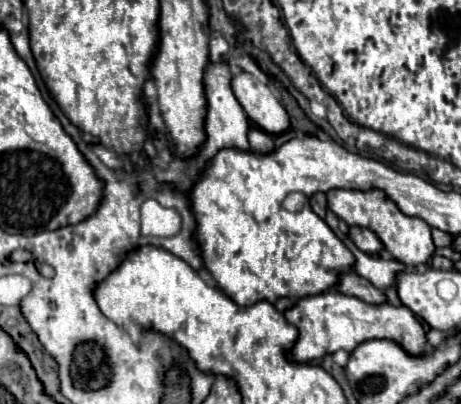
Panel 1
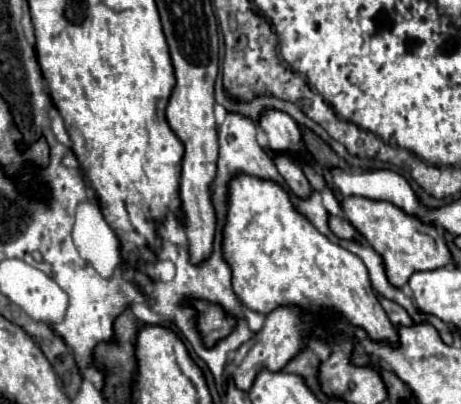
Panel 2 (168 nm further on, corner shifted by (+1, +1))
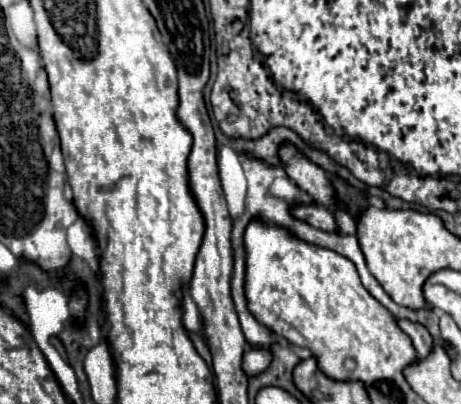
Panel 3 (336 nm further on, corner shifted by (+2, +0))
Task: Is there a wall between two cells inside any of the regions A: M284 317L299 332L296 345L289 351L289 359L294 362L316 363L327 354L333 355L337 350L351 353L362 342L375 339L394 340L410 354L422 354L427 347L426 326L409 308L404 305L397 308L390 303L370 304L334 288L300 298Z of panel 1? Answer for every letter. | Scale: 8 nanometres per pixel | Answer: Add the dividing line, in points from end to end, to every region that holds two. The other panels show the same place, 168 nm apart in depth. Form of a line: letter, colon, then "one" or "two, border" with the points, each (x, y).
A: one

